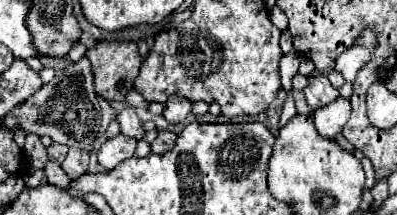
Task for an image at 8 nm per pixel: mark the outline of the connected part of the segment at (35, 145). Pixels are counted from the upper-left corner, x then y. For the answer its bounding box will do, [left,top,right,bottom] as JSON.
[25,135,49,169]

